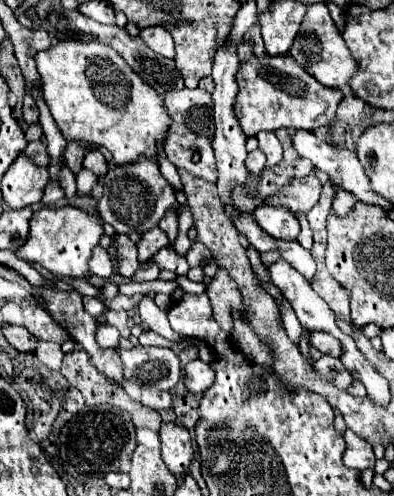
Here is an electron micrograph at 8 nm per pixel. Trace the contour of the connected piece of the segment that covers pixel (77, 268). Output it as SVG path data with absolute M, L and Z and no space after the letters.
M63 206L63 208L39 208L31 222L29 222L29 238L27 242L15 252L17 258L37 264L45 270L49 270L55 278L79 278L83 280L89 266L91 250L99 244L99 238L103 234L101 230L101 218L95 214L93 208L87 212L75 208L75 206Z

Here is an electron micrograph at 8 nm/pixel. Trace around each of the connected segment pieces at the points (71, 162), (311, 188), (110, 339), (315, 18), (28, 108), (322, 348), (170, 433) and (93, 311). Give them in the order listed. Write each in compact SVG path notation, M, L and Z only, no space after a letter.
M67 144L67 150L65 150L65 166L73 174L79 174L81 172L83 158L85 158L85 144Z
M315 172L291 180L283 192L275 198L269 198L267 204L271 206L281 206L287 208L291 214L299 214L299 212L309 212L321 196L321 180L315 176Z
M110 325L98 326L95 338L99 346L111 347L118 346L120 334L119 331Z
M311 4L309 6L309 10L307 10L303 22L301 22L297 40L293 42L293 48L291 48L289 54L295 58L295 62L307 74L311 74L321 86L327 86L327 88L343 88L343 86L347 86L351 76L355 76L357 70L359 70L357 60L351 56L349 48L341 40L341 34L337 30L337 26L333 24L325 4Z
M25 96L25 100L23 100L23 120L25 120L27 126L39 122L39 110L37 110L31 96Z
M309 332L309 346L317 348L321 354L327 354L331 358L341 356L341 346L327 332Z
M163 424L159 438L163 462L167 464L169 472L177 480L181 480L185 474L189 474L193 462L193 446L189 432L179 424Z
M82 296L84 310L97 318L106 312L106 306L98 297Z

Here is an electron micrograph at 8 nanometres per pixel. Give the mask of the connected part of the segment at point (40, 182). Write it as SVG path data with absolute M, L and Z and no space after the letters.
M21 154L9 166L9 170L1 180L3 206L11 210L21 210L39 204L47 182L49 182L47 170L35 166L25 154Z

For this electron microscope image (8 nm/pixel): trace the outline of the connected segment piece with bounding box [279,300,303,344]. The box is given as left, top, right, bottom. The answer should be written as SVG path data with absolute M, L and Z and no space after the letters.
M285 300L283 304L279 304L279 308L281 308L281 312L283 312L283 326L285 326L291 342L299 344L299 340L301 340L301 336L303 336L303 328L301 328L297 316L293 316L293 310L289 308L287 300Z

